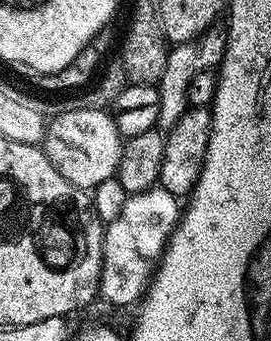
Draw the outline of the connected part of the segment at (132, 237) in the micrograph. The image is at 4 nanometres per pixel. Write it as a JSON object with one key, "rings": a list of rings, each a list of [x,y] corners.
{"rings":[[[160,187],[127,196],[124,211],[108,222],[102,235],[102,274],[98,276],[101,300],[110,305],[133,306],[145,294],[179,216],[179,198]]]}

